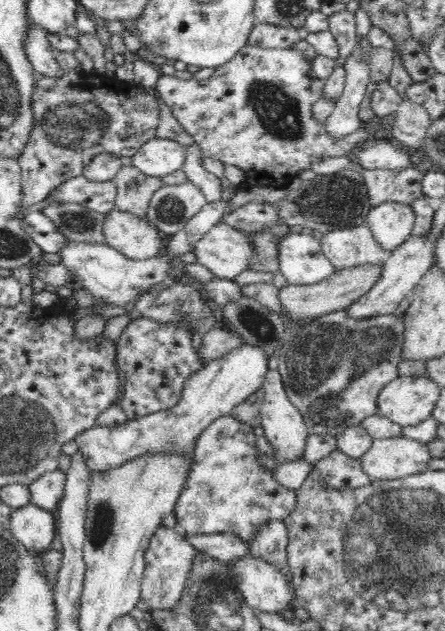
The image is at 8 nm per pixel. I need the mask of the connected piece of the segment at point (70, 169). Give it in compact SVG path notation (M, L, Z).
M63 70L60 79L38 76L37 88L33 95L34 131L31 142L18 158L21 166L23 202L17 218L23 218L34 205L43 203L50 191L65 180L82 175L84 168L98 153L112 153L120 158L132 157L144 144L153 140L160 120L157 96L155 92L150 92L135 81L121 83L114 75Z

